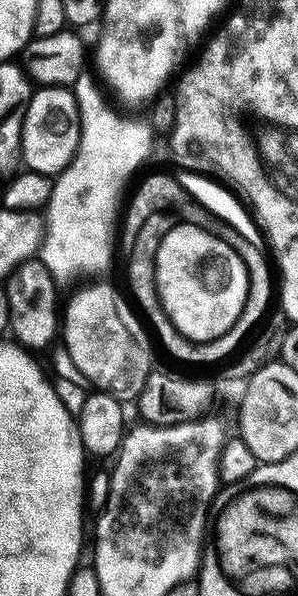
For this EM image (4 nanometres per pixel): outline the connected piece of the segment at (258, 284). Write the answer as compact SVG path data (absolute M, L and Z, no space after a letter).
M158 215L155 217L152 216L149 218L149 221L145 222L145 228L141 229L136 248L133 251L132 262L124 263L123 265L125 281L129 284L129 293L137 300L138 307L145 312L145 317L149 320L150 327L157 332L157 337L161 340L162 347L165 348L175 360L186 361L189 365L213 365L216 361L221 360L221 362L224 362L226 359L232 358L234 354L242 348L246 338L266 320L267 314L270 312L271 306L269 306L269 300L271 300L272 297L274 300L275 297L275 273L271 268L270 258L267 256L264 248L261 250L257 245L249 246L249 237L245 235L242 236L238 231L233 230L232 248L236 249L239 259L243 259L243 263L247 267L247 279L249 280L247 299L243 303L243 311L239 311L239 319L235 319L231 331L224 333L219 339L215 339L214 341L188 341L186 337L176 329L171 323L169 316L163 311L161 300L157 298L157 282L153 279L153 264L157 258L159 243L163 239L165 231L166 225L162 222L162 217Z

